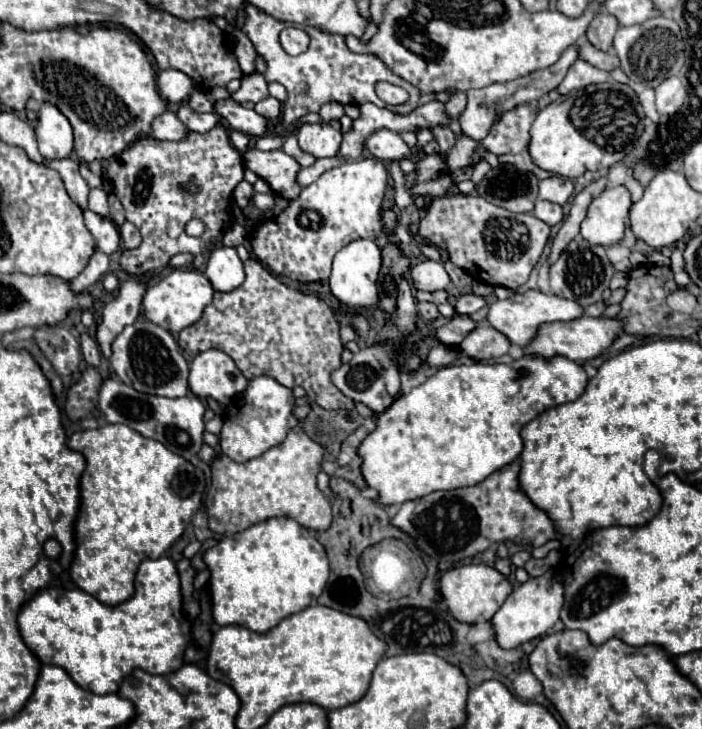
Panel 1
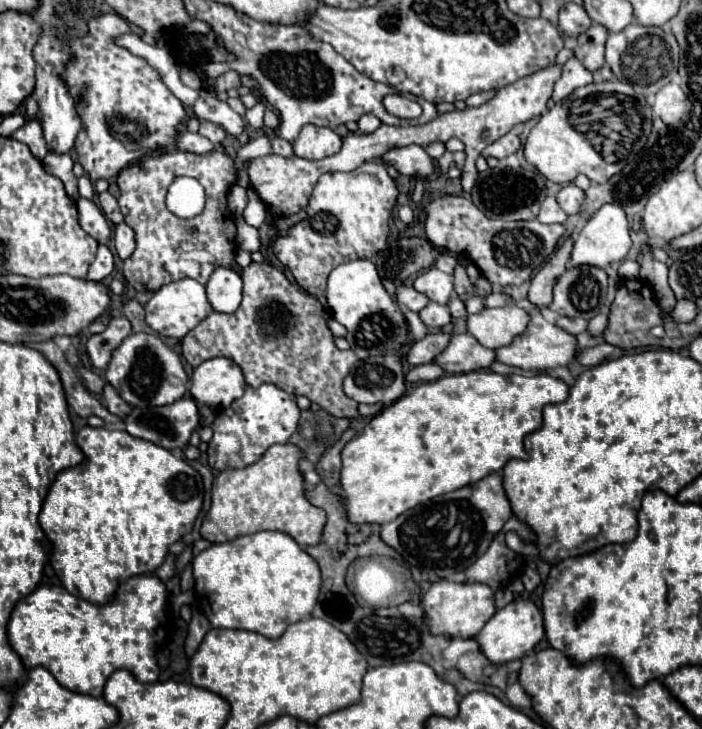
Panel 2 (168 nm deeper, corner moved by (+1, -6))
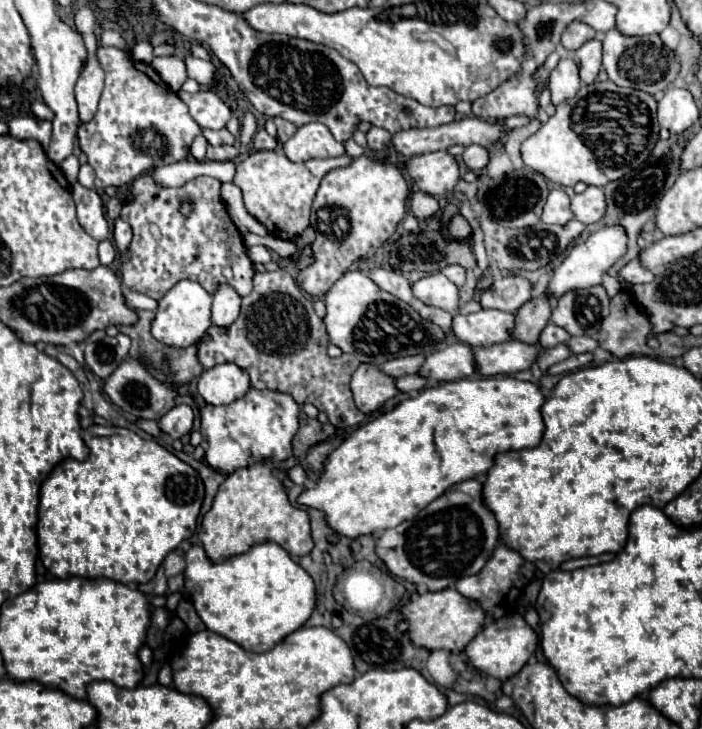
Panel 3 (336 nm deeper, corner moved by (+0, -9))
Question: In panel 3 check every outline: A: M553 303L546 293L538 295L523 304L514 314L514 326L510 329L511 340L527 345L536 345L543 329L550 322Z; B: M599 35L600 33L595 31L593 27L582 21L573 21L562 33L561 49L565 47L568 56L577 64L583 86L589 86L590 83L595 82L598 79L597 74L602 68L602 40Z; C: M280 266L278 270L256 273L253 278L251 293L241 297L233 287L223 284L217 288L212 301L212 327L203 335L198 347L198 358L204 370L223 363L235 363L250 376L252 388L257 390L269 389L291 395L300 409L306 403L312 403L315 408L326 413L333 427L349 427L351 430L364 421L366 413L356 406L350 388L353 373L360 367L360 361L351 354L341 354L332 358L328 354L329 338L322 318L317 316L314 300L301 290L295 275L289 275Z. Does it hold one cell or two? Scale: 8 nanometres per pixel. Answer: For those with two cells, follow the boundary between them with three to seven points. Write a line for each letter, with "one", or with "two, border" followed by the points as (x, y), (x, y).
A: one
B: two, border (598, 37), (587, 40), (578, 48), (568, 53)
C: two, border (242, 298), (239, 313), (229, 326), (212, 324)

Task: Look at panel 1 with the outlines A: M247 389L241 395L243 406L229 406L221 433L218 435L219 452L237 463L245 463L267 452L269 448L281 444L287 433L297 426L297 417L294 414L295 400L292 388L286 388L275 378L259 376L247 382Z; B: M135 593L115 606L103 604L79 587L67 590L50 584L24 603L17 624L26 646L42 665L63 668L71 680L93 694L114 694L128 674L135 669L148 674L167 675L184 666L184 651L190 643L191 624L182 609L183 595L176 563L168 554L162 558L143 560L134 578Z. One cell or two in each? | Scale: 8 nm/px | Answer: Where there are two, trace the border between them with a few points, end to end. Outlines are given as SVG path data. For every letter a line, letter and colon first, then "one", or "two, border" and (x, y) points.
A: one
B: one

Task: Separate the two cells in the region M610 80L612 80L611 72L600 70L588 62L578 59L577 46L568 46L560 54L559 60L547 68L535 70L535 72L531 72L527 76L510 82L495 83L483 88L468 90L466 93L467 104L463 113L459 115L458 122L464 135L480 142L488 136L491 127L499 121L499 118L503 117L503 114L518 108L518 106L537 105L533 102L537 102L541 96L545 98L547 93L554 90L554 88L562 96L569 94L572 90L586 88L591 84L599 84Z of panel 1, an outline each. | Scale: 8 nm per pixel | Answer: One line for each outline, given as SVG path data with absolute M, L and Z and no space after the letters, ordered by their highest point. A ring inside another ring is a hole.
M576 45L568 46L560 54L559 60L541 70L535 70L527 76L511 80L510 82L495 83L483 88L470 89L466 93L468 98L465 110L459 115L459 125L462 133L472 138L472 140L480 142L485 139L490 133L491 127L499 121L499 118L503 117L503 114L509 112L518 106L522 105L537 105L533 102L537 102L541 96L545 98L548 92L558 88L560 82L565 78L569 67L573 65L573 62L578 59L578 48Z
M581 59L575 60L569 67L565 78L560 82L557 92L567 95L572 90L586 88L591 84L599 84L612 80L612 73L606 70L600 70L588 62Z

